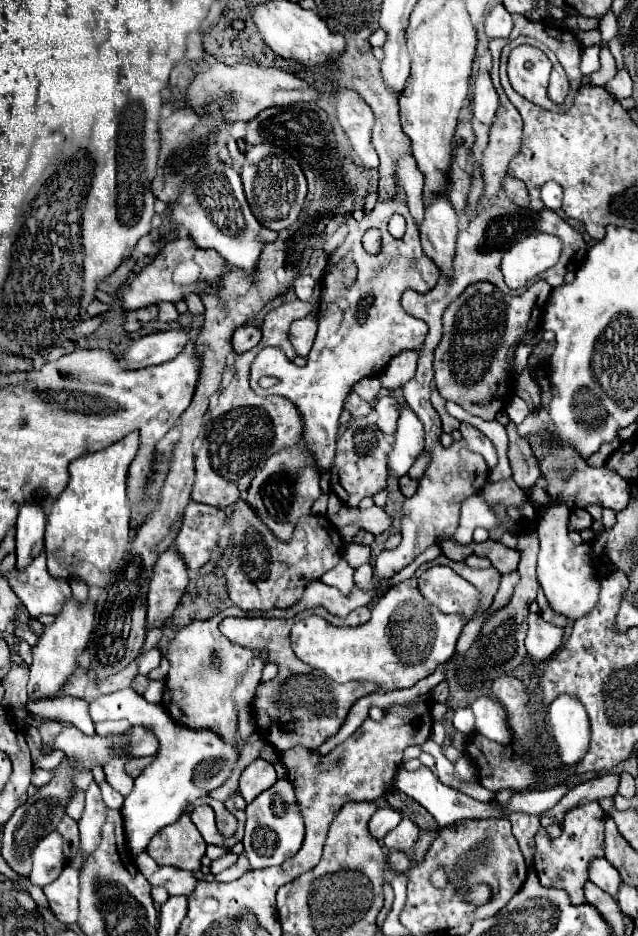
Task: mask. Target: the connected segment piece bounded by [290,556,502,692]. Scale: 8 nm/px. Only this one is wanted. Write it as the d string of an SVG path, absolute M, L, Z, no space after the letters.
M438 556L426 564L422 564L410 580L404 580L392 586L378 602L372 606L372 618L356 628L334 628L322 616L306 616L292 626L292 650L296 656L328 674L328 678L336 682L348 680L366 680L376 686L376 692L392 692L412 688L418 680L426 678L434 672L434 668L454 654L456 640L466 624L460 616L442 614L438 608L426 602L426 598L418 590L418 578L426 568L432 566L450 566L464 580L474 584L482 594L482 610L488 608L500 586L500 574L492 566L486 570L474 570L464 562L448 560L446 556Z

